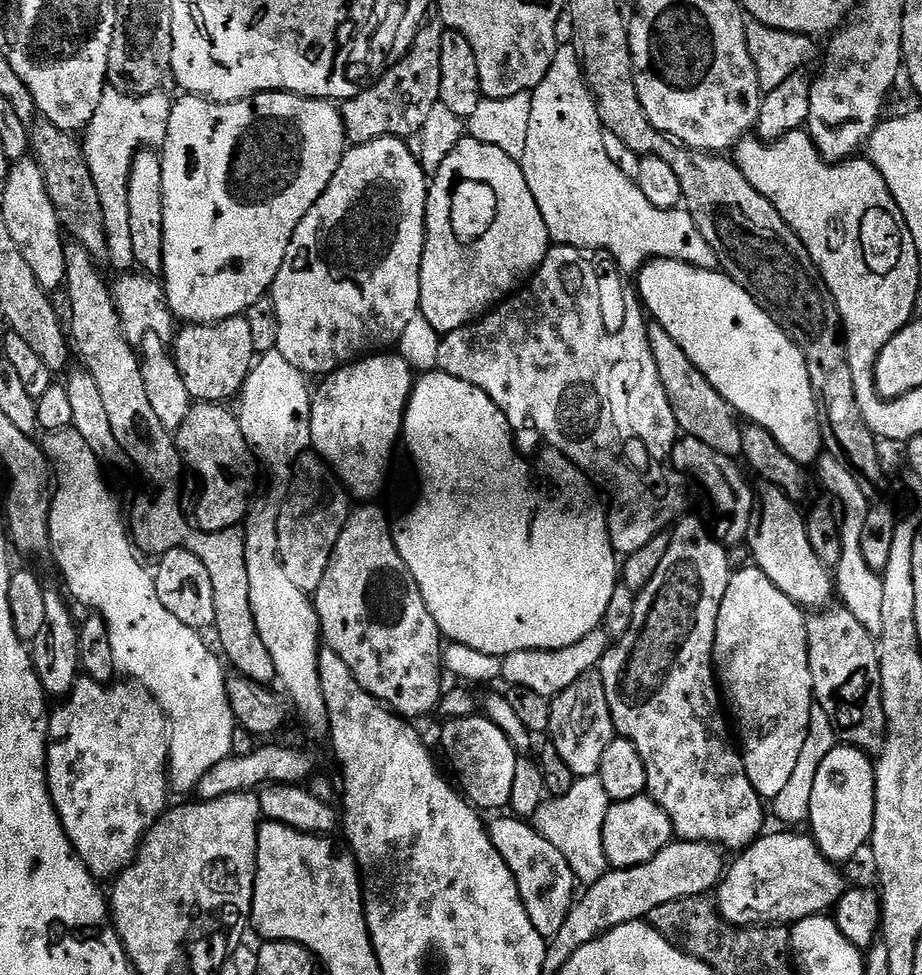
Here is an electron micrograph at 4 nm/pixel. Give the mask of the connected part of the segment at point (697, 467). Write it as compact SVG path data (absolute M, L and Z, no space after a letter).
M681 435L672 451L672 465L685 477L697 480L704 487L706 495L712 499L716 512L724 521L720 524L719 539L727 549L743 545L748 539L748 531L752 525L753 515L758 507L758 496L754 484L744 477L745 469L736 465L737 461L731 456L718 454L718 450L710 450L706 442L698 442L698 438Z

